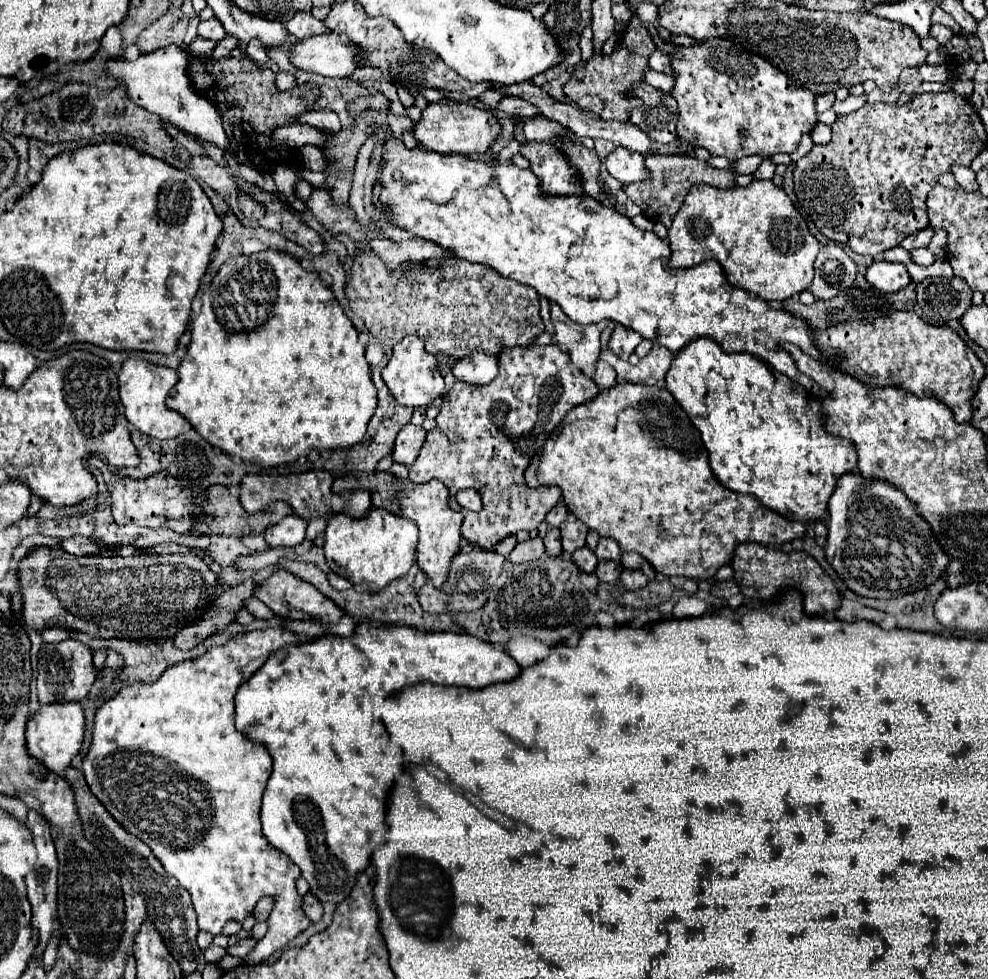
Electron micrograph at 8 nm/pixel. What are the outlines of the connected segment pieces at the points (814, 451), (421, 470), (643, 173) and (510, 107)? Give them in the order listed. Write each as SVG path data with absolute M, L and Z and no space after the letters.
M697 338L693 342L689 342L685 346L685 350L679 350L675 356L673 356L673 366L669 368L667 372L667 390L673 394L673 398L681 404L681 408L687 412L687 416L691 418L691 422L695 424L695 428L701 432L701 440L709 452L709 464L711 464L711 470L713 470L713 476L729 490L733 492L741 492L741 494L751 494L755 496L761 504L765 504L767 508L779 512L781 516L785 514L793 514L793 516L787 516L789 520L799 520L799 522L809 522L809 520L827 520L827 502L839 482L839 478L847 472L855 472L857 470L857 452L855 452L855 446L849 442L849 440L843 440L843 438L837 438L837 436L829 436L823 428L823 420L821 420L821 404L817 402L817 398L813 398L803 386L797 386L785 378L785 374L775 374L763 360L751 356L751 354L745 354L745 352L739 352L739 354L727 354L721 350L721 346L717 342L711 342L709 338Z
M557 344L501 350L499 376L491 384L467 386L465 382L457 380L453 388L445 394L441 412L435 418L437 426L431 432L427 432L427 440L419 452L419 458L409 470L409 480L413 480L413 484L423 484L431 478L441 480L449 490L451 506L455 504L457 490L475 488L483 500L483 510L461 510L465 516L461 534L467 542L477 544L483 550L493 550L497 542L521 530L537 530L537 526L545 520L547 512L561 500L561 490L555 486L541 486L531 490L525 484L523 472L529 466L529 460L541 450L541 444L545 444L551 430L565 418L565 414L571 408L593 400L593 394L599 394L597 384L593 384L591 378L587 378L577 366L573 366L567 352L563 352Z
M623 146L609 152L609 156L605 158L605 168L621 184L641 182L643 178L649 176L649 172L645 168L643 154L631 152L631 150L623 148Z
M501 98L497 108L507 116L525 116L525 118L537 116L537 108L521 98Z

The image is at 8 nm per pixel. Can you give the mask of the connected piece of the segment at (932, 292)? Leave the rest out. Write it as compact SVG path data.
M929 276L917 282L915 298L933 324L945 324L953 318L961 318L971 306L971 288L957 276Z

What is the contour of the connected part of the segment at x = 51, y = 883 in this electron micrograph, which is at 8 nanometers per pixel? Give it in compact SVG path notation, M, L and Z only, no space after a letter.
M29 810L27 826L31 828L31 834L33 834L33 842L35 842L35 850L37 850L37 862L35 862L33 870L27 874L25 882L27 882L27 896L29 896L29 902L33 906L31 924L39 932L37 952L43 952L49 936L59 930L59 924L55 920L55 916L57 916L57 904L55 904L55 898L57 898L57 854L55 854L55 846L51 840L49 822L45 822L45 818L41 818L41 814L37 814L35 810Z

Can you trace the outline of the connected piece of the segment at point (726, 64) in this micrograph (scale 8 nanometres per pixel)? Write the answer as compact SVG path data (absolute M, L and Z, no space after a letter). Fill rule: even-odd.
M707 38L695 46L677 46L671 54L673 70L673 88L671 96L677 100L677 136L683 138L689 146L705 148L711 156L725 156L729 160L739 160L743 156L763 156L771 158L773 154L793 154L803 134L811 132L817 124L815 112L815 94L797 86L787 74L781 74L775 66L769 66L757 54L747 50L737 50L733 42L725 38Z

